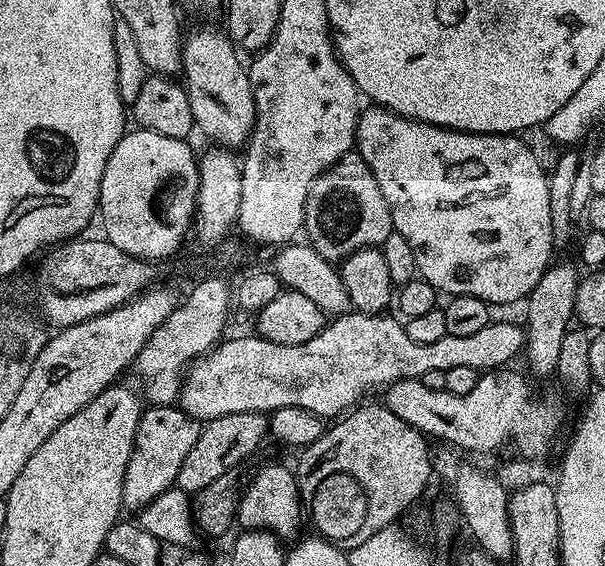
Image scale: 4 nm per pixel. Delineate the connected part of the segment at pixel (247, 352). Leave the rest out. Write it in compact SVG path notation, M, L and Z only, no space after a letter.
M348 312L334 321L332 318L323 327L323 331L315 335L315 339L307 339L307 343L298 345L271 343L256 335L222 340L185 370L185 380L181 383L179 396L180 409L202 423L232 413L268 415L279 407L303 407L303 411L311 411L319 418L333 419L352 410L358 402L365 399L360 397L365 397L376 389L384 390L397 381L412 377L419 379L427 371L446 373L451 367L475 367L479 371L500 369L508 366L512 362L509 360L516 353L518 356L525 348L524 328L520 324L512 325L509 321L493 319L487 327L474 331L472 335L447 335L435 343L415 343L415 339L407 336L404 324L396 316L393 318L385 313Z

